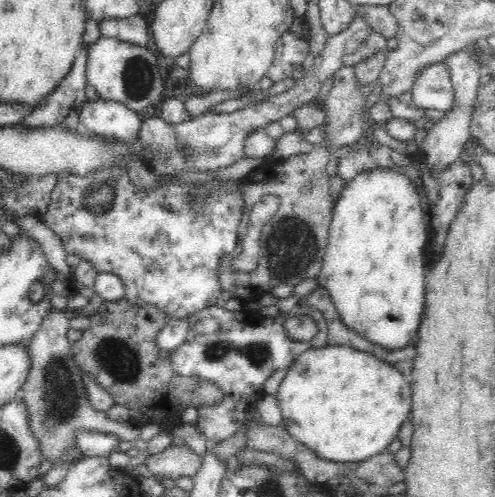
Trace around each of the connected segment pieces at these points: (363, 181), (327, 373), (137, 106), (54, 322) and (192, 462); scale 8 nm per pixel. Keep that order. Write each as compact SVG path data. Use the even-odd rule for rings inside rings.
M372 169L368 172L357 174L352 180L349 180L335 200L333 215L330 219L329 235L325 257L323 260L323 268L318 274L319 286L325 288L330 294L335 310L342 319L345 326L358 332L359 336L370 340L371 344L378 344L384 349L400 349L406 348L410 344L410 340L417 338L418 328L422 320L424 312L424 302L426 302L426 264L428 257L428 240L429 231L425 220L424 211L422 211L420 193L418 187L405 174L394 172L390 169Z
M327 345L305 350L282 376L283 380L275 393L281 409L280 426L326 460L360 462L386 450L411 413L412 387L402 372L372 353L347 345Z
M101 36L88 49L87 83L94 86L100 99L121 102L138 113L144 108L156 106L165 98L158 56L150 48L132 45L114 37Z
M54 310L42 320L38 332L26 346L30 355L30 370L26 382L22 385L22 400L28 409L28 424L31 433L39 444L41 456L49 460L58 460L62 452L75 446L78 430L95 430L96 432L116 435L119 440L134 442L140 437L140 428L134 422L118 422L108 418L105 412L97 411L88 401L86 387L82 381L80 367L74 361L72 343L68 342L70 329L69 312Z
M172 444L158 454L148 455L144 463L149 474L172 478L176 481L181 476L193 478L202 461L188 445L178 447Z

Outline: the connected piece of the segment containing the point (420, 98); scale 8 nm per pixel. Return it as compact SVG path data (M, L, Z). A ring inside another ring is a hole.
M446 60L424 68L411 88L411 105L418 108L432 109L442 113L452 110L454 91L450 71Z

